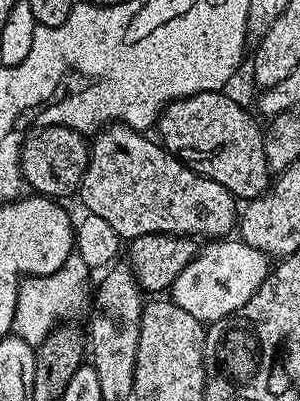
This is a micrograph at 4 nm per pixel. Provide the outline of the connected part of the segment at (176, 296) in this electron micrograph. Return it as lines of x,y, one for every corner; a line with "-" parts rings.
219,238
208,244
211,244
208,248
200,247
196,251
193,262
177,274
169,289
170,299
181,310
189,310
193,318
204,322
223,319
241,310
269,275
269,258
261,250
253,250
244,240

